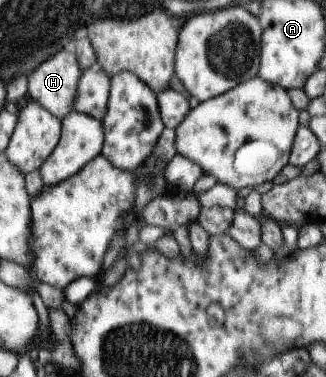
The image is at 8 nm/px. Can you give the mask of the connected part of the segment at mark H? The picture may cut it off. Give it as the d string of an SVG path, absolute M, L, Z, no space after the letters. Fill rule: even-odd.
M60 50L27 75L27 95L61 120L73 110L80 71L76 56Z

